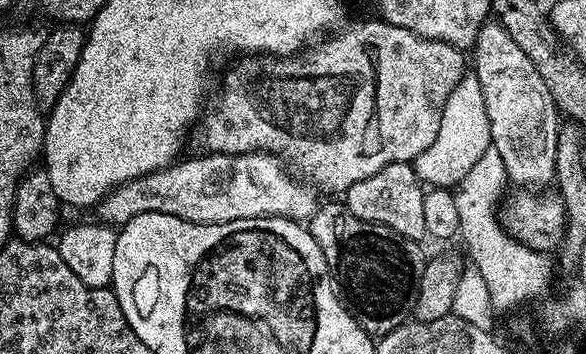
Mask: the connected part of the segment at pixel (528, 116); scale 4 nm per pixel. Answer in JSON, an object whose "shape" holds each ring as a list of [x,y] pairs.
{"shape":[[[487,22],[476,37],[472,47],[474,53],[474,73],[482,88],[482,96],[486,105],[487,119],[490,120],[492,145],[499,151],[504,162],[507,179],[518,183],[522,188],[542,188],[555,179],[557,158],[557,136],[560,127],[560,113],[553,98],[532,64],[529,56],[516,45],[507,30],[498,22]]]}

